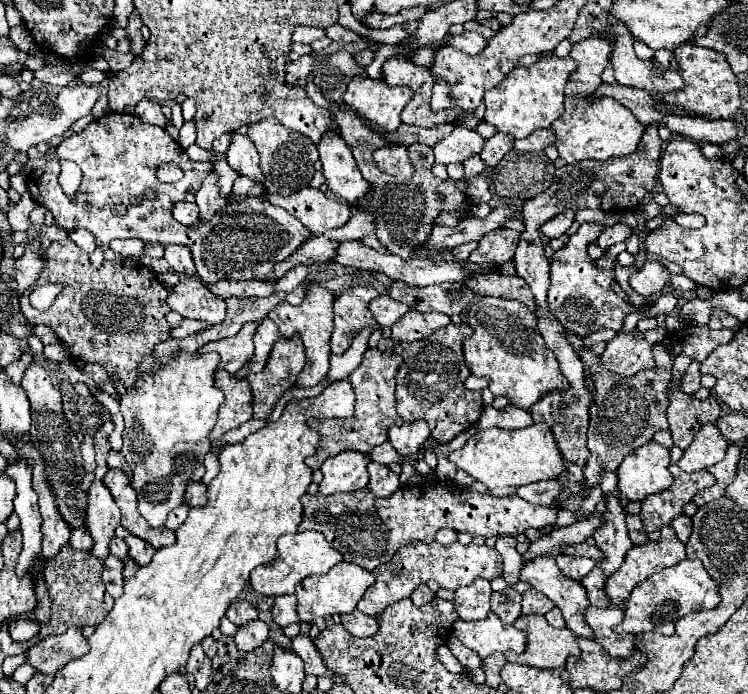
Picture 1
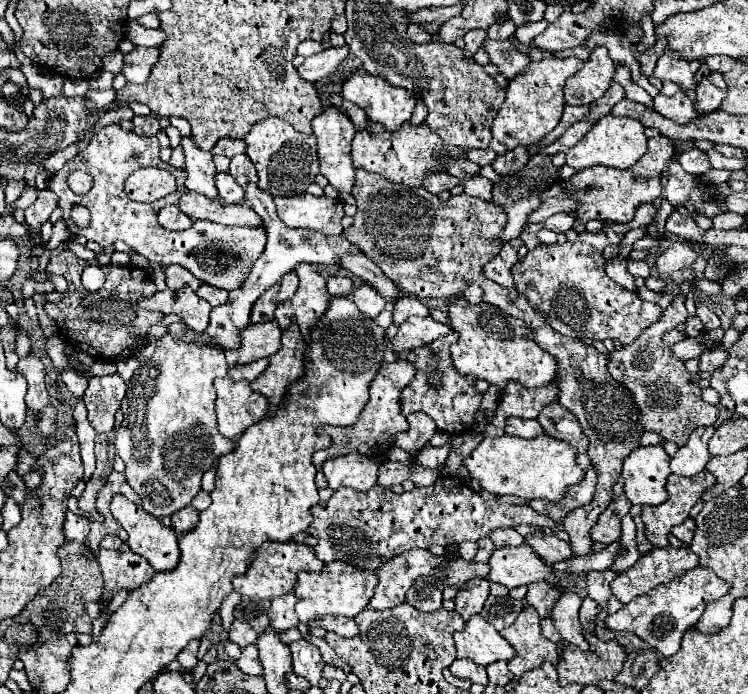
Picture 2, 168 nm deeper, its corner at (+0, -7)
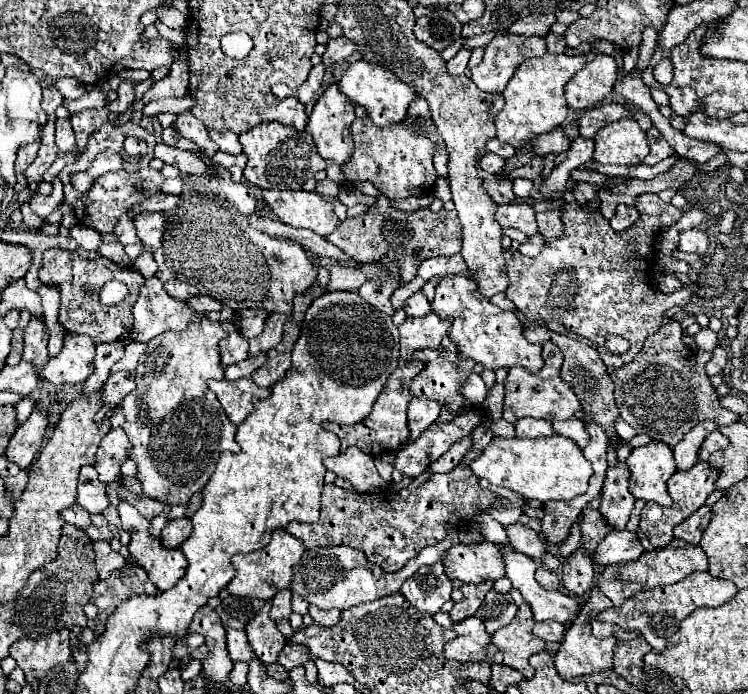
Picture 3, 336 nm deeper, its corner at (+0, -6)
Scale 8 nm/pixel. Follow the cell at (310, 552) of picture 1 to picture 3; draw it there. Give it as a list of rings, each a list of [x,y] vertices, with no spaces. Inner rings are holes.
[[[286,530],[272,532],[272,540],[270,540],[268,546],[264,546],[256,552],[250,552],[250,554],[236,554],[232,558],[232,564],[236,568],[236,576],[226,586],[226,590],[230,594],[236,594],[236,596],[270,600],[272,596],[276,596],[278,590],[288,588],[288,584],[292,580],[292,568],[294,568],[294,564],[300,562],[304,550],[306,548],[300,544],[300,540],[290,536]]]

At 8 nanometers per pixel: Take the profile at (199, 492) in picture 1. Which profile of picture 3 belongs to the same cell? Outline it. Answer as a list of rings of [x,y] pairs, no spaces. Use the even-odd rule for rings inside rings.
[[[184,516],[184,518],[168,520],[160,538],[166,548],[178,548],[190,536],[190,532],[192,532],[192,522],[188,516]]]

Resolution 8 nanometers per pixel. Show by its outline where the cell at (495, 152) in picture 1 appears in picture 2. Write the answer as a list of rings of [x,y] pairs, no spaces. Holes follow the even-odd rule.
[[[520,147],[516,151],[506,151],[506,155],[496,157],[496,161],[492,163],[492,169],[500,175],[516,175],[530,159],[530,153],[526,151],[526,147]]]

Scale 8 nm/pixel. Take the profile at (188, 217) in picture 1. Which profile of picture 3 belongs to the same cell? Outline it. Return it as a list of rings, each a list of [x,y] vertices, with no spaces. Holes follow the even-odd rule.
[[[144,212],[134,220],[134,224],[138,230],[138,238],[146,248],[156,250],[162,246],[166,224],[168,224],[164,212]]]

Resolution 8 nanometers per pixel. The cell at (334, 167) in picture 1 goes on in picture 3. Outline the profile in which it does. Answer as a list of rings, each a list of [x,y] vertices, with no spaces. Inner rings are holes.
[[[336,84],[328,86],[324,90],[324,94],[318,98],[318,102],[314,104],[314,110],[308,118],[308,124],[306,124],[306,132],[312,134],[314,138],[314,144],[320,152],[320,156],[326,160],[326,162],[332,162],[336,166],[344,166],[350,156],[352,156],[352,148],[354,148],[354,142],[352,142],[352,134],[350,134],[350,124],[354,120],[354,104],[338,90]]]

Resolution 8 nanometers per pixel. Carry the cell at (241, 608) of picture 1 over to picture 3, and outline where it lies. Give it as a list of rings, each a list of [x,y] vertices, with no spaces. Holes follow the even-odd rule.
[[[228,628],[226,630],[226,644],[228,644],[228,652],[230,652],[232,660],[248,662],[254,656],[254,652],[252,652],[248,640],[246,640],[246,632],[244,630]]]

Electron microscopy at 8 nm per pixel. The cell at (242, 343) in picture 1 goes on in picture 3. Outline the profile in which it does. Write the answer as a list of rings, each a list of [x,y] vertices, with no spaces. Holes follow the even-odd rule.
[[[270,314],[268,320],[266,320],[266,326],[264,326],[264,332],[256,338],[250,340],[250,354],[260,354],[260,352],[266,352],[270,348],[274,348],[282,336],[284,336],[284,322],[288,320],[290,316],[288,314]]]

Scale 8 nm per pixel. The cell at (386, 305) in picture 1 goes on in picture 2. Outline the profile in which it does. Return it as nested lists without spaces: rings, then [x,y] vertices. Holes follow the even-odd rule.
[[[400,297],[398,301],[396,301],[396,305],[394,305],[394,323],[396,325],[402,325],[408,317],[412,317],[412,315],[418,315],[418,317],[428,317],[430,315],[430,311],[428,311],[428,307],[420,301],[420,299],[416,299],[416,297]]]

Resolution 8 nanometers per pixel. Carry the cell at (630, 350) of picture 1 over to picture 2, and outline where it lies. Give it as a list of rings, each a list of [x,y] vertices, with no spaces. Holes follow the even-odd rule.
[[[674,299],[670,307],[664,309],[664,315],[656,325],[650,325],[632,345],[626,345],[610,353],[610,375],[632,393],[632,401],[636,403],[636,409],[640,413],[638,423],[646,431],[652,431],[640,437],[640,445],[660,445],[662,439],[670,439],[676,445],[684,445],[694,429],[714,425],[718,419],[718,409],[708,405],[700,397],[700,375],[690,373],[684,367],[684,361],[680,361],[662,341],[662,335],[666,331],[676,329],[680,323],[686,321],[686,317],[688,313],[684,307],[684,299]],[[654,433],[658,433],[662,439]]]

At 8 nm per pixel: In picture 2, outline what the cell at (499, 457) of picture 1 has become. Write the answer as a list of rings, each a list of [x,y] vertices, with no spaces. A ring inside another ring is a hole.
[[[512,435],[484,437],[484,441],[462,463],[486,491],[496,495],[516,495],[526,501],[560,501],[564,499],[568,487],[584,479],[584,471],[576,463],[576,449],[550,435],[534,439],[518,439]]]

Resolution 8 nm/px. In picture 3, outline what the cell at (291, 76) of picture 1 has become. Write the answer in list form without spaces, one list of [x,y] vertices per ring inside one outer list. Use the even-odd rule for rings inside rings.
[[[344,36],[342,38],[336,38],[336,40],[328,40],[328,46],[326,46],[326,52],[322,54],[322,64],[328,68],[344,58],[348,58],[358,46],[350,40],[346,40]]]

